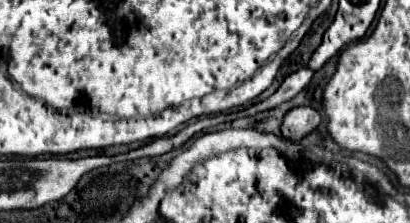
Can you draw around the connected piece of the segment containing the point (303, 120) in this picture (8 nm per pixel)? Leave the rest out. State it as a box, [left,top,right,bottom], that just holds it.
[281,107,321,141]

